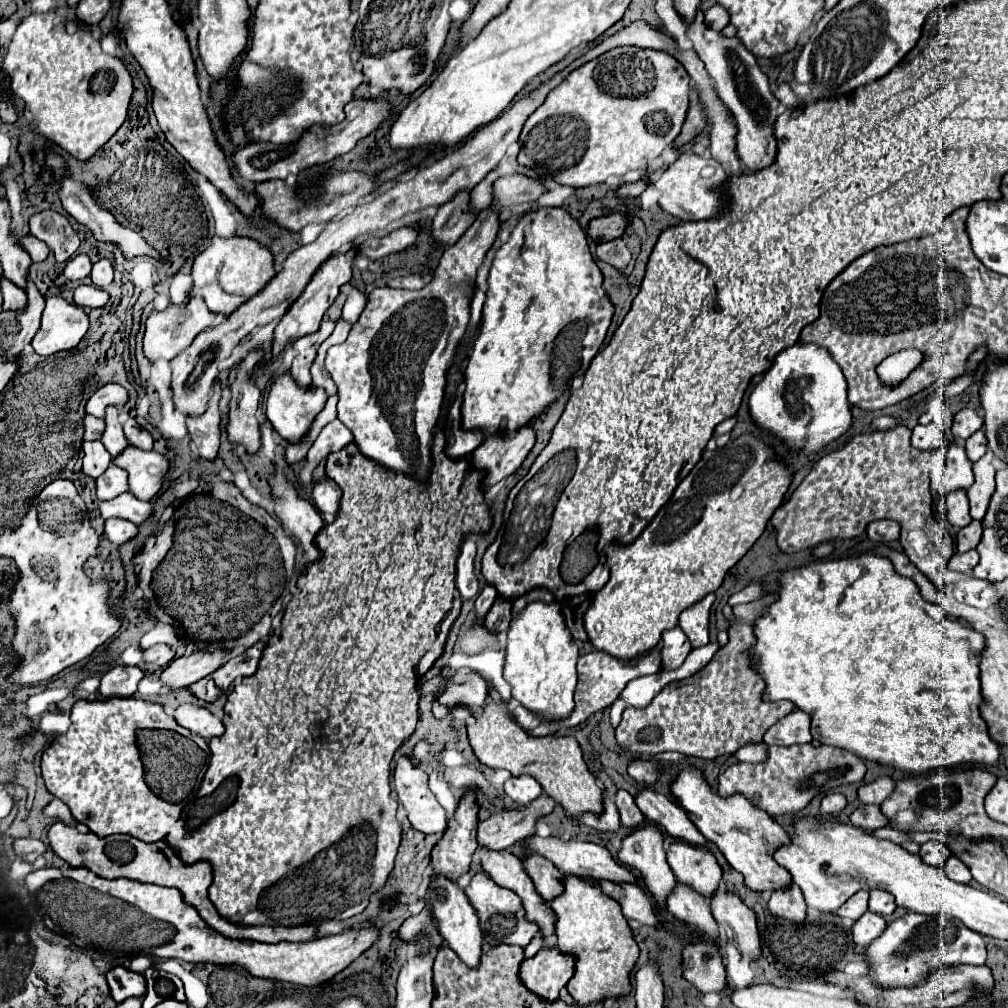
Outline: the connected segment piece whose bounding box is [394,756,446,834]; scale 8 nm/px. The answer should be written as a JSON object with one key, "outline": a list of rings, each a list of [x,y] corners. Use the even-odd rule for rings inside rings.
{"outline":[[[410,756],[398,758],[394,770],[394,786],[414,830],[420,830],[424,834],[438,834],[446,828],[444,808],[430,792],[428,776],[416,768]]]}

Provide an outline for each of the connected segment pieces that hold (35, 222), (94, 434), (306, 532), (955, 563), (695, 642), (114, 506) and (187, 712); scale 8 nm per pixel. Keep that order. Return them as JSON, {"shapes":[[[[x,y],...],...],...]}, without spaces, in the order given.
{"shapes":[[[[54,210],[34,214],[30,218],[30,234],[46,242],[58,262],[68,262],[80,246],[78,234],[72,230],[70,222]]],[[[86,414],[82,420],[82,428],[84,428],[84,440],[98,440],[104,430],[104,420]]],[[[272,474],[268,482],[272,486],[272,494],[276,496],[274,510],[282,526],[300,542],[306,560],[318,562],[320,550],[316,546],[316,534],[324,528],[324,520],[320,512],[310,502],[302,500],[296,494],[294,486],[280,474]]],[[[968,550],[968,552],[956,552],[950,560],[950,570],[958,570],[958,572],[966,572],[970,574],[972,568],[978,564],[978,552],[976,550]]],[[[710,593],[704,600],[694,604],[694,608],[688,608],[680,614],[678,626],[684,630],[688,636],[692,648],[700,648],[708,644],[708,629],[710,618],[710,606],[714,604],[716,594]]],[[[124,492],[112,500],[98,502],[98,510],[104,520],[118,516],[118,518],[126,518],[134,524],[142,524],[152,514],[152,502],[138,500],[138,498],[134,498],[134,494]]],[[[182,704],[176,708],[174,718],[180,726],[188,728],[194,734],[200,734],[206,742],[214,736],[224,734],[224,724],[220,718],[216,718],[210,710],[194,704]]]]}

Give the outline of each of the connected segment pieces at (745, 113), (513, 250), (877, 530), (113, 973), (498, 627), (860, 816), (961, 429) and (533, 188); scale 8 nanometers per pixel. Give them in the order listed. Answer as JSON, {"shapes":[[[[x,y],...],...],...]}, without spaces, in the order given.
{"shapes":[[[[702,8],[696,10],[692,22],[684,22],[684,24],[686,24],[686,36],[692,40],[698,58],[704,62],[710,78],[714,80],[714,88],[718,96],[734,116],[734,122],[738,126],[738,136],[736,136],[738,156],[744,164],[744,170],[758,172],[762,168],[772,166],[778,154],[778,142],[774,136],[778,100],[772,96],[770,82],[758,68],[754,54],[746,50],[746,46],[742,46],[738,38],[726,38],[722,36],[722,32],[706,26]]],[[[538,208],[518,220],[490,266],[482,320],[462,372],[466,384],[462,396],[462,430],[480,430],[484,434],[520,430],[540,418],[570,390],[576,376],[584,376],[614,316],[614,304],[602,282],[604,276],[592,258],[586,234],[566,210]]],[[[874,520],[866,528],[866,534],[868,534],[870,540],[886,544],[886,542],[900,538],[900,524],[894,522],[894,520]]],[[[112,968],[108,974],[108,986],[112,992],[112,998],[116,1002],[122,1002],[130,996],[142,996],[146,992],[146,980],[142,974],[136,974],[128,968]]],[[[496,598],[494,606],[490,608],[488,616],[484,618],[484,628],[486,628],[488,632],[492,632],[492,634],[506,632],[506,630],[508,630],[508,624],[512,622],[510,608],[512,608],[512,602],[502,600],[502,598]]],[[[860,806],[850,814],[850,824],[862,830],[876,830],[882,826],[888,826],[884,814],[880,812],[878,806]]],[[[962,408],[960,412],[954,414],[954,424],[952,424],[952,434],[956,438],[968,438],[972,436],[976,430],[980,430],[984,424],[984,420],[976,414],[976,410],[972,408]]],[[[508,176],[508,178],[498,178],[492,184],[492,200],[498,202],[500,208],[508,208],[512,204],[532,204],[538,200],[540,194],[544,194],[546,188],[542,182],[526,178],[526,176]]]]}

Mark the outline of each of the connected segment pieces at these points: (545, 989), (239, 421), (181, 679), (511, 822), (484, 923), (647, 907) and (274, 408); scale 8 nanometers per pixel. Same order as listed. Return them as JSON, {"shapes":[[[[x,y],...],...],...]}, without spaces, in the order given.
{"shapes":[[[[542,948],[534,958],[528,958],[520,966],[520,982],[538,998],[554,1002],[560,988],[566,986],[574,974],[574,958],[560,950]]],[[[250,350],[248,356],[240,362],[238,376],[232,384],[232,398],[228,410],[228,440],[240,444],[248,454],[256,454],[262,446],[260,424],[256,420],[256,410],[260,402],[260,390],[250,382],[252,368],[262,360],[260,350]]],[[[196,650],[190,656],[172,660],[160,674],[160,682],[172,690],[182,690],[212,674],[220,664],[224,664],[226,652],[222,650]]],[[[546,794],[536,798],[524,810],[502,810],[492,814],[488,820],[478,824],[478,846],[486,850],[506,850],[512,844],[518,844],[522,838],[534,834],[534,824],[540,816],[550,814],[554,800]]],[[[478,872],[470,880],[470,886],[464,892],[470,898],[470,904],[474,906],[476,914],[480,918],[480,928],[482,928],[482,934],[484,934],[484,940],[488,942],[488,946],[496,948],[500,944],[516,944],[516,946],[526,948],[530,944],[530,940],[538,934],[538,928],[534,924],[526,922],[520,898],[512,890],[498,886],[488,874]]],[[[596,880],[602,894],[608,894],[612,900],[616,900],[622,908],[622,914],[626,918],[634,918],[640,924],[658,926],[662,920],[656,914],[656,908],[650,900],[650,896],[636,884],[630,882],[610,882],[610,880]]],[[[290,374],[280,376],[270,388],[270,394],[266,400],[266,416],[272,422],[272,426],[276,428],[276,432],[290,444],[300,444],[308,436],[314,418],[320,414],[320,410],[324,408],[324,402],[328,398],[322,388],[314,388],[314,386],[310,386],[310,388],[312,390],[296,386],[296,382],[290,378]]]]}

